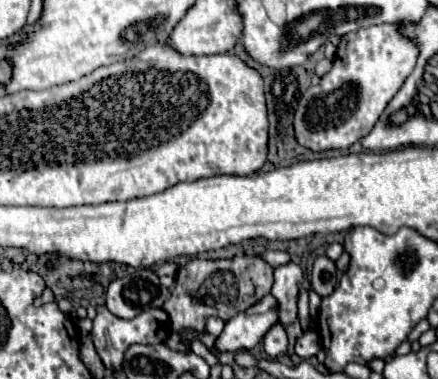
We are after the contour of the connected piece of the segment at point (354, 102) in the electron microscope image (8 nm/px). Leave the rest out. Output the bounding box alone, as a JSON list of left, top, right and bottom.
[294,25,418,151]

